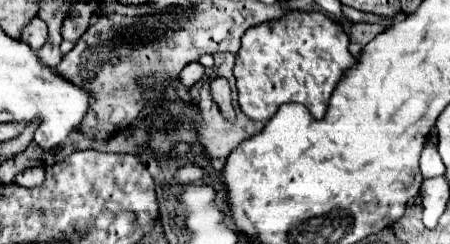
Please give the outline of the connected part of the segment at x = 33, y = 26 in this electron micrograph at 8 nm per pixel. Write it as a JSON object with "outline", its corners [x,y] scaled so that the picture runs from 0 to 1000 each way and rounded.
{"outline":[[[80,66],[71,74],[53,115],[49,115],[49,164],[67,172],[67,189],[76,189],[76,205],[93,197],[98,172],[107,156],[107,123],[102,123],[102,98]]]}

